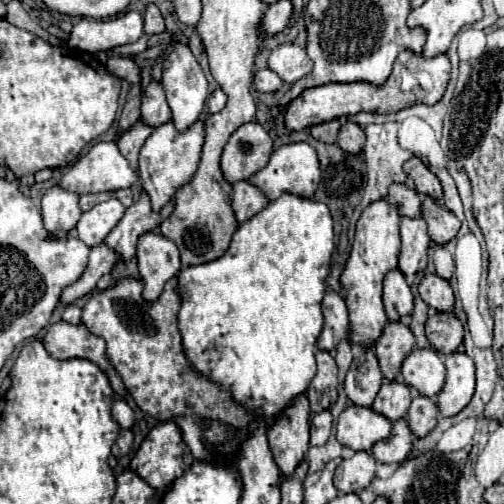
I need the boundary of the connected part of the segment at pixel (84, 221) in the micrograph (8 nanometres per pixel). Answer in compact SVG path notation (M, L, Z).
M111 197L105 203L99 203L97 207L81 215L77 223L79 239L89 247L99 245L111 233L111 229L119 223L123 213L125 213L125 207L117 197Z

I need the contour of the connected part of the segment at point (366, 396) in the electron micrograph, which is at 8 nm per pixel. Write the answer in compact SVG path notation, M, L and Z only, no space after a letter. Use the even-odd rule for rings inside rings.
M365 349L359 353L345 377L345 395L359 407L371 407L383 385L383 375L377 365L377 357L373 349Z

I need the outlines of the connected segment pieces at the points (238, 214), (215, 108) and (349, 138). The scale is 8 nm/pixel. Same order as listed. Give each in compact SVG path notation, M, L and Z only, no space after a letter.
M239 181L233 185L233 213L239 225L243 225L247 219L257 215L267 207L265 195L253 187L249 181Z
M215 89L209 99L207 99L207 107L209 107L209 113L219 113L227 103L227 95L221 91L221 89Z
M345 121L345 123L341 125L337 145L339 145L345 153L357 155L357 153L363 149L363 143L365 143L365 133L363 133L363 129L361 129L357 123L353 123L353 121Z

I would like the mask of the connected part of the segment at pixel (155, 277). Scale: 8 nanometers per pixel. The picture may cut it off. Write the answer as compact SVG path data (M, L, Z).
M145 233L137 245L137 261L145 285L143 299L153 303L159 299L165 283L181 269L177 245L159 233Z

